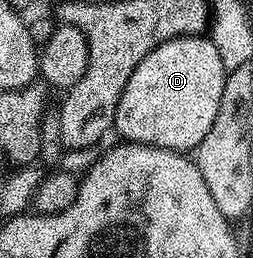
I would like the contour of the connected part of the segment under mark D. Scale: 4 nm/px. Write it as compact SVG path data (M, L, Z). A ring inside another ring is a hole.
M211 37L175 38L154 48L126 80L122 100L118 100L115 133L120 133L123 141L141 142L143 146L195 151L218 116L225 77L222 56L218 56Z

